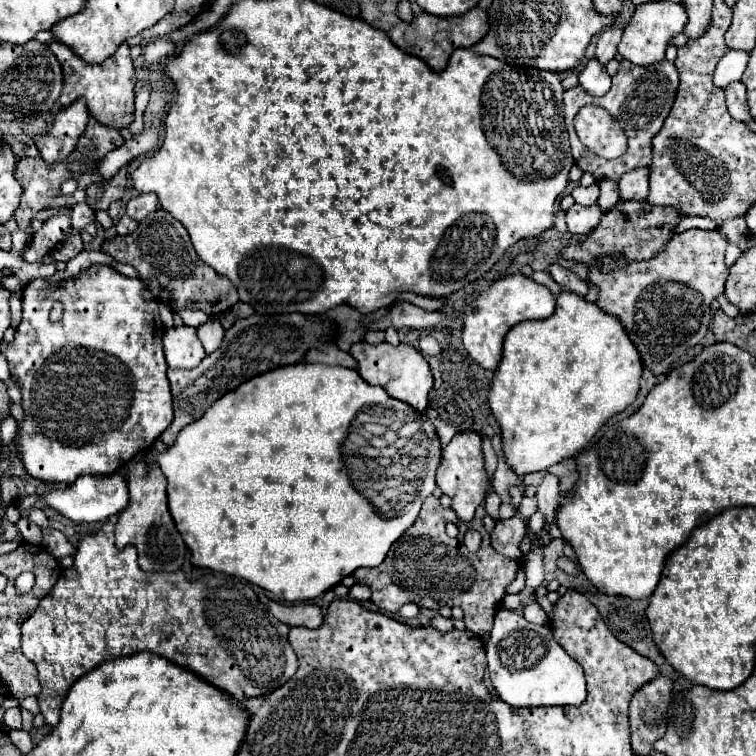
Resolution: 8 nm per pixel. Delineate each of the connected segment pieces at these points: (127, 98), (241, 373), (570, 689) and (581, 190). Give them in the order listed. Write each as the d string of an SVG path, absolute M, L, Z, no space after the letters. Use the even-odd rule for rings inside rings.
M53 41L49 45L51 53L57 57L63 69L63 91L59 97L61 107L69 107L77 99L85 99L89 115L93 115L101 125L113 129L125 129L133 123L133 87L135 87L135 71L129 57L129 47L121 45L113 57L109 57L101 65L87 65L81 57L73 55L73 51L65 49L65 45Z
M301 313L289 315L253 315L249 319L239 319L227 333L221 347L207 355L193 369L169 369L167 377L173 391L175 419L169 429L159 437L165 445L173 445L179 431L205 415L205 411L225 393L233 391L241 383L253 379L255 375L267 373L271 369L301 363L311 347L333 341L335 329L327 321L311 323Z
M501 609L495 615L493 631L485 643L491 683L501 701L511 707L581 705L587 697L585 675L561 645L553 639L549 625L527 623L515 611Z
M577 185L571 195L573 195L575 203L579 203L579 205L583 205L583 207L589 207L589 205L593 205L593 203L597 201L597 197L599 197L599 187L597 187L597 185L591 185L591 187Z

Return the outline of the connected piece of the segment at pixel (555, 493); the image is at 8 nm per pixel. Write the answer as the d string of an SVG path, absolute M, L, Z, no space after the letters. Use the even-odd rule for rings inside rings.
M547 473L543 477L543 481L537 487L537 503L539 503L539 511L545 513L547 521L553 521L555 517L555 507L557 507L557 497L559 497L559 479L551 473Z

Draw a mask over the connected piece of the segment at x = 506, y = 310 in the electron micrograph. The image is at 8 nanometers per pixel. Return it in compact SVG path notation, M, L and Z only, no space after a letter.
M521 273L503 275L495 279L487 291L483 291L475 301L465 307L461 341L467 353L473 357L473 361L477 361L483 369L495 371L501 361L505 333L521 321L547 319L553 315L553 311L555 311L555 297L547 287L535 283L533 279Z

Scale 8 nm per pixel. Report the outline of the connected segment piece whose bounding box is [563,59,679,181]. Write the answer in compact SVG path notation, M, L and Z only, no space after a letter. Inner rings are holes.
M623 59L621 65L619 65L619 71L617 71L617 77L613 79L613 85L611 85L611 89L609 89L609 93L605 97L595 99L591 95L587 95L579 85L575 89L565 91L565 95L563 95L565 127L567 127L567 133L569 133L571 153L573 153L575 165L579 165L583 171L593 173L595 179L613 179L613 181L619 181L619 177L623 173L631 171L631 169L649 167L649 161L651 161L651 139L659 133L665 117L671 111L671 105L673 105L675 95L677 95L677 87L679 87L679 73L677 73L673 63L661 61L661 63L649 65L649 67L637 67L637 65L633 65L633 63ZM589 103L609 109L611 115L621 121L621 127L623 127L625 135L629 137L629 147L627 147L627 151L621 157L611 159L611 161L598 157L577 139L575 129L573 129L573 119L577 115L577 111L583 105L589 105Z

